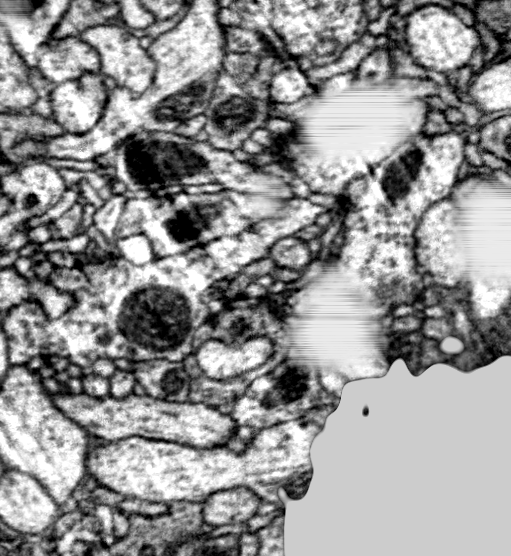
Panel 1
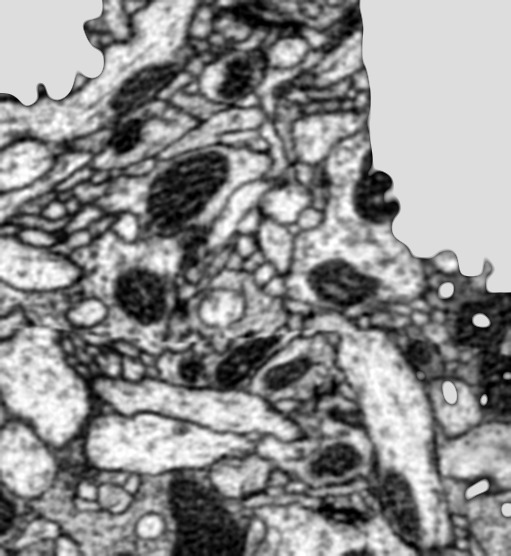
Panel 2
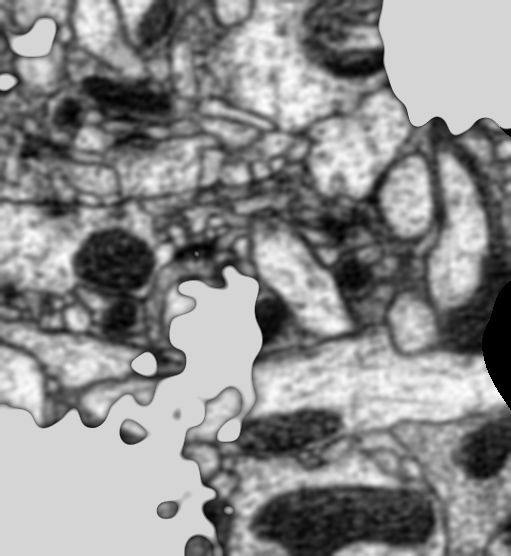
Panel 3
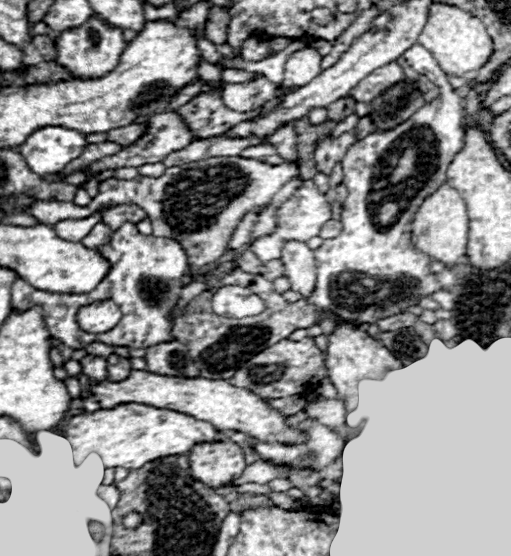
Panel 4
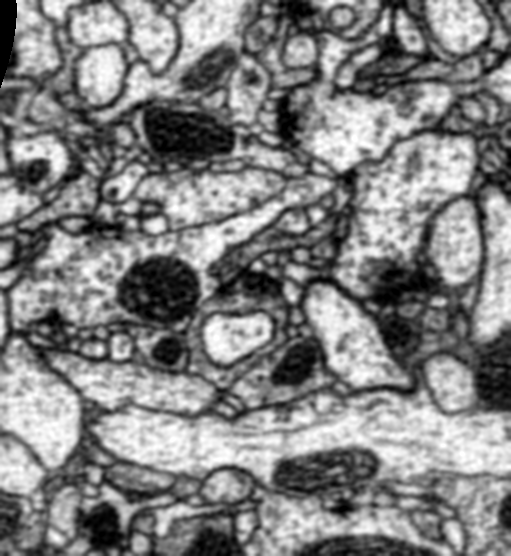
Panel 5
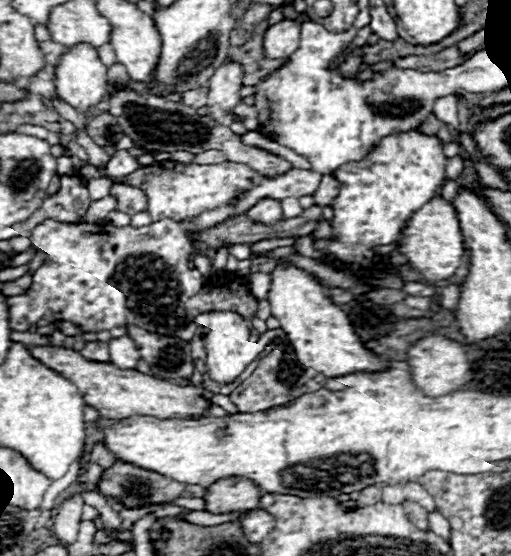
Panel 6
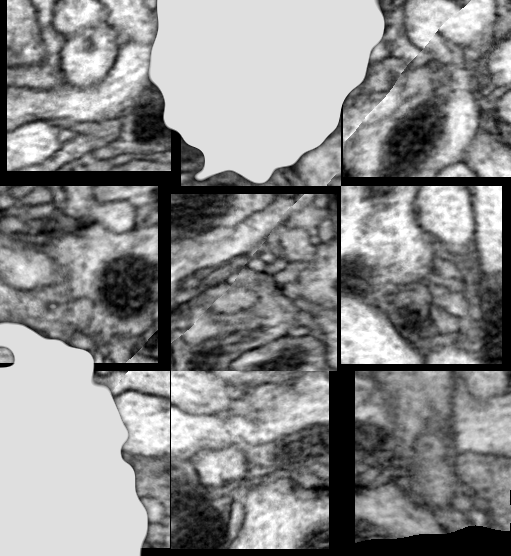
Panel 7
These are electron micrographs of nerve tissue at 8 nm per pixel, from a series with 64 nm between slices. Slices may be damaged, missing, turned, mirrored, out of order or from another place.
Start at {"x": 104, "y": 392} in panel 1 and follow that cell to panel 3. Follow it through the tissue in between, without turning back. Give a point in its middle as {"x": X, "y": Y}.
{"x": 52, "y": 321}

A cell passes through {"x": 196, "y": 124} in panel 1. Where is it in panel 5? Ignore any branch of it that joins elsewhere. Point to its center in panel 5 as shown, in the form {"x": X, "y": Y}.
{"x": 212, "y": 102}

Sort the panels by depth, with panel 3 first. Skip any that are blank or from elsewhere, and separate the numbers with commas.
3, 6, 5, 1, 7, 2, 4

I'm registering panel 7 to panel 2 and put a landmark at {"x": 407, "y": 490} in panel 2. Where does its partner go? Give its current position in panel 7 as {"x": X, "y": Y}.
{"x": 418, "y": 464}

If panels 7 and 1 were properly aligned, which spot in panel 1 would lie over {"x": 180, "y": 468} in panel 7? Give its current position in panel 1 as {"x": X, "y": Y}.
{"x": 185, "y": 507}

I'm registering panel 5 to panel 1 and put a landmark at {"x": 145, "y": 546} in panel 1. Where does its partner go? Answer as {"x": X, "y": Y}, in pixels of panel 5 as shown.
{"x": 136, "y": 514}

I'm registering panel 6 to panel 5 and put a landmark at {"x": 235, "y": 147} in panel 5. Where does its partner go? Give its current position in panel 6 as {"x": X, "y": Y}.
{"x": 212, "y": 141}

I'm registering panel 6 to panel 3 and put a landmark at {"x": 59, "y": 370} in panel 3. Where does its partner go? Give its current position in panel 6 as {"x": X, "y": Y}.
{"x": 99, "y": 399}

